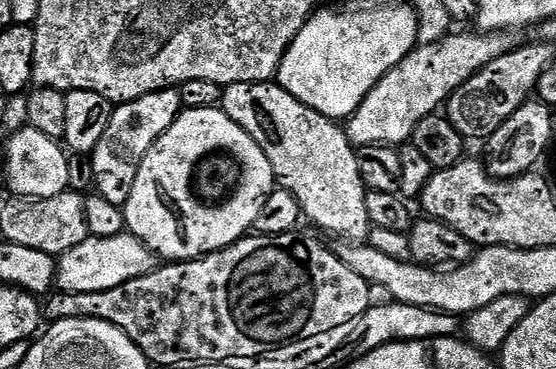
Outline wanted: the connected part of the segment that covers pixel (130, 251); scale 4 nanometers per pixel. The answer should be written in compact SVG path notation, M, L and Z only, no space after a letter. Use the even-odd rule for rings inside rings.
M122 232L106 238L90 236L83 240L83 244L75 244L75 248L57 258L55 286L63 294L107 292L111 288L119 288L119 284L127 284L127 280L149 274L154 268L153 251L146 248L135 235Z

